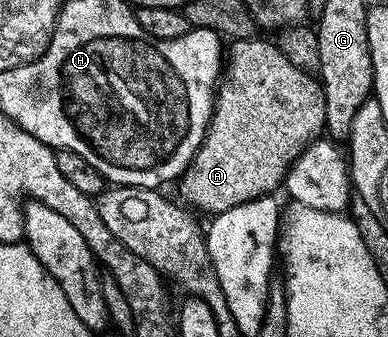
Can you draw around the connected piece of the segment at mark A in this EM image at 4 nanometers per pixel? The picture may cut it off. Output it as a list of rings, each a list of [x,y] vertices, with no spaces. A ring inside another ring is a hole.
[[[264,36],[237,38],[227,47],[208,131],[191,164],[178,179],[179,201],[207,216],[221,214],[238,204],[276,192],[272,190],[279,191],[296,157],[325,133],[326,96],[319,77],[290,64],[275,41],[267,42],[260,37]]]

